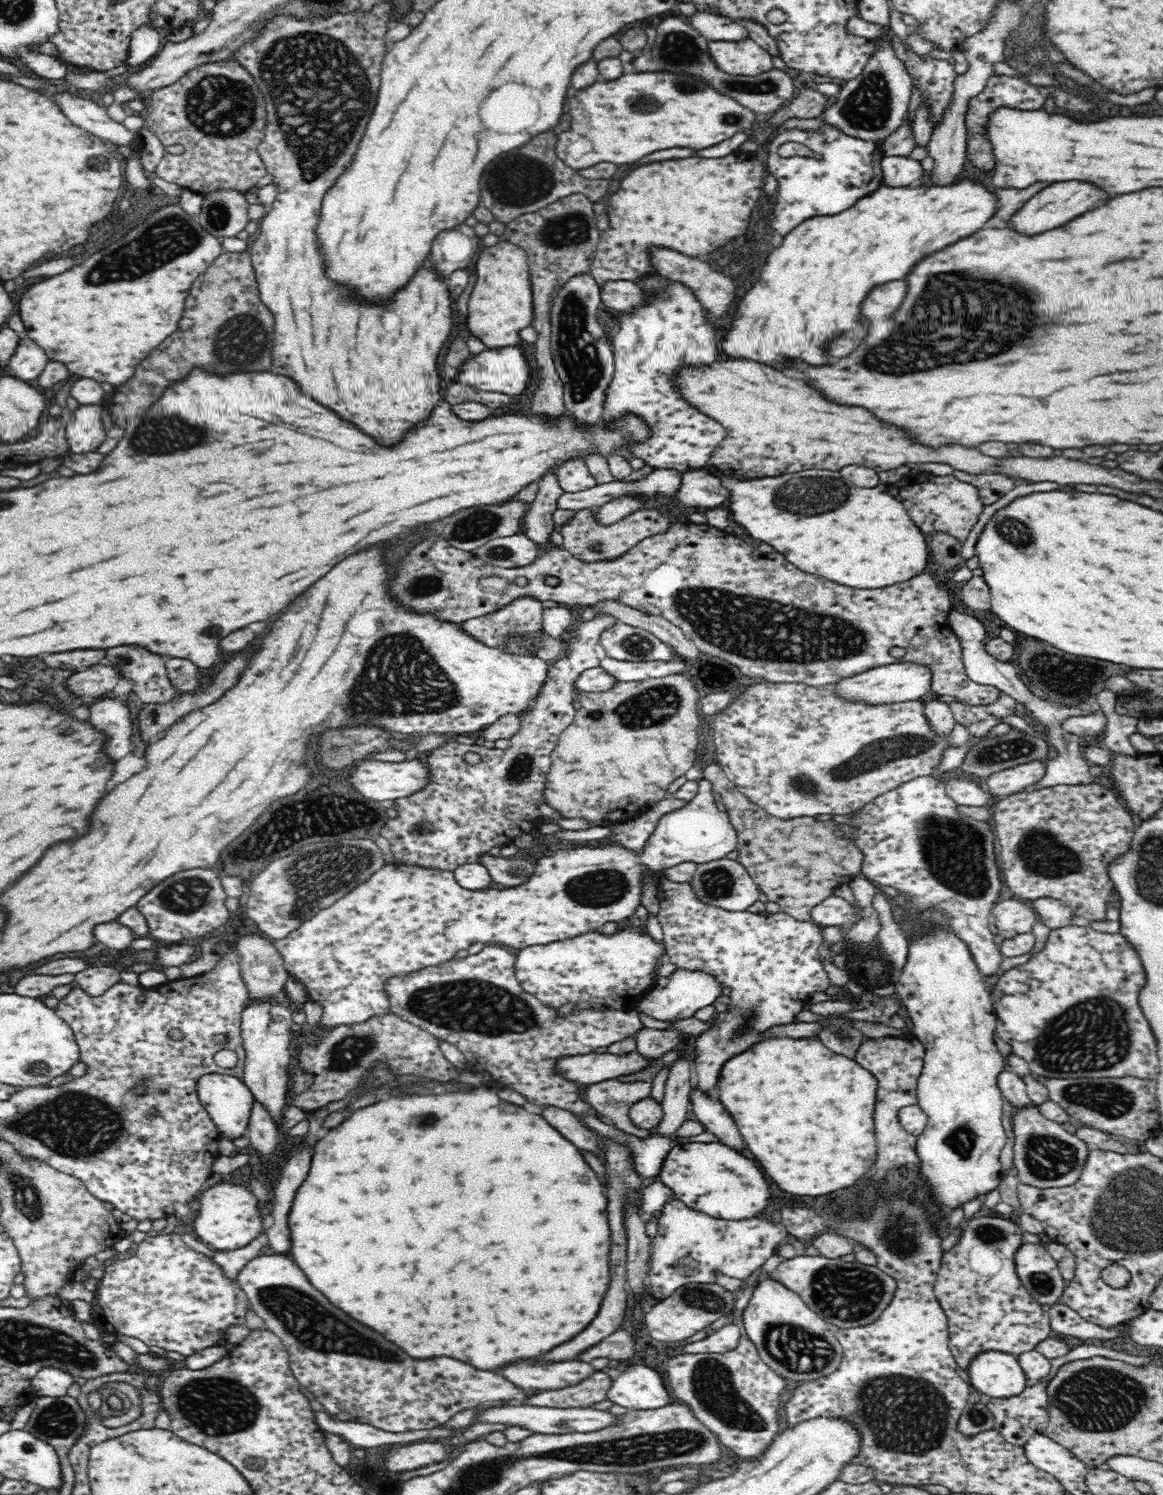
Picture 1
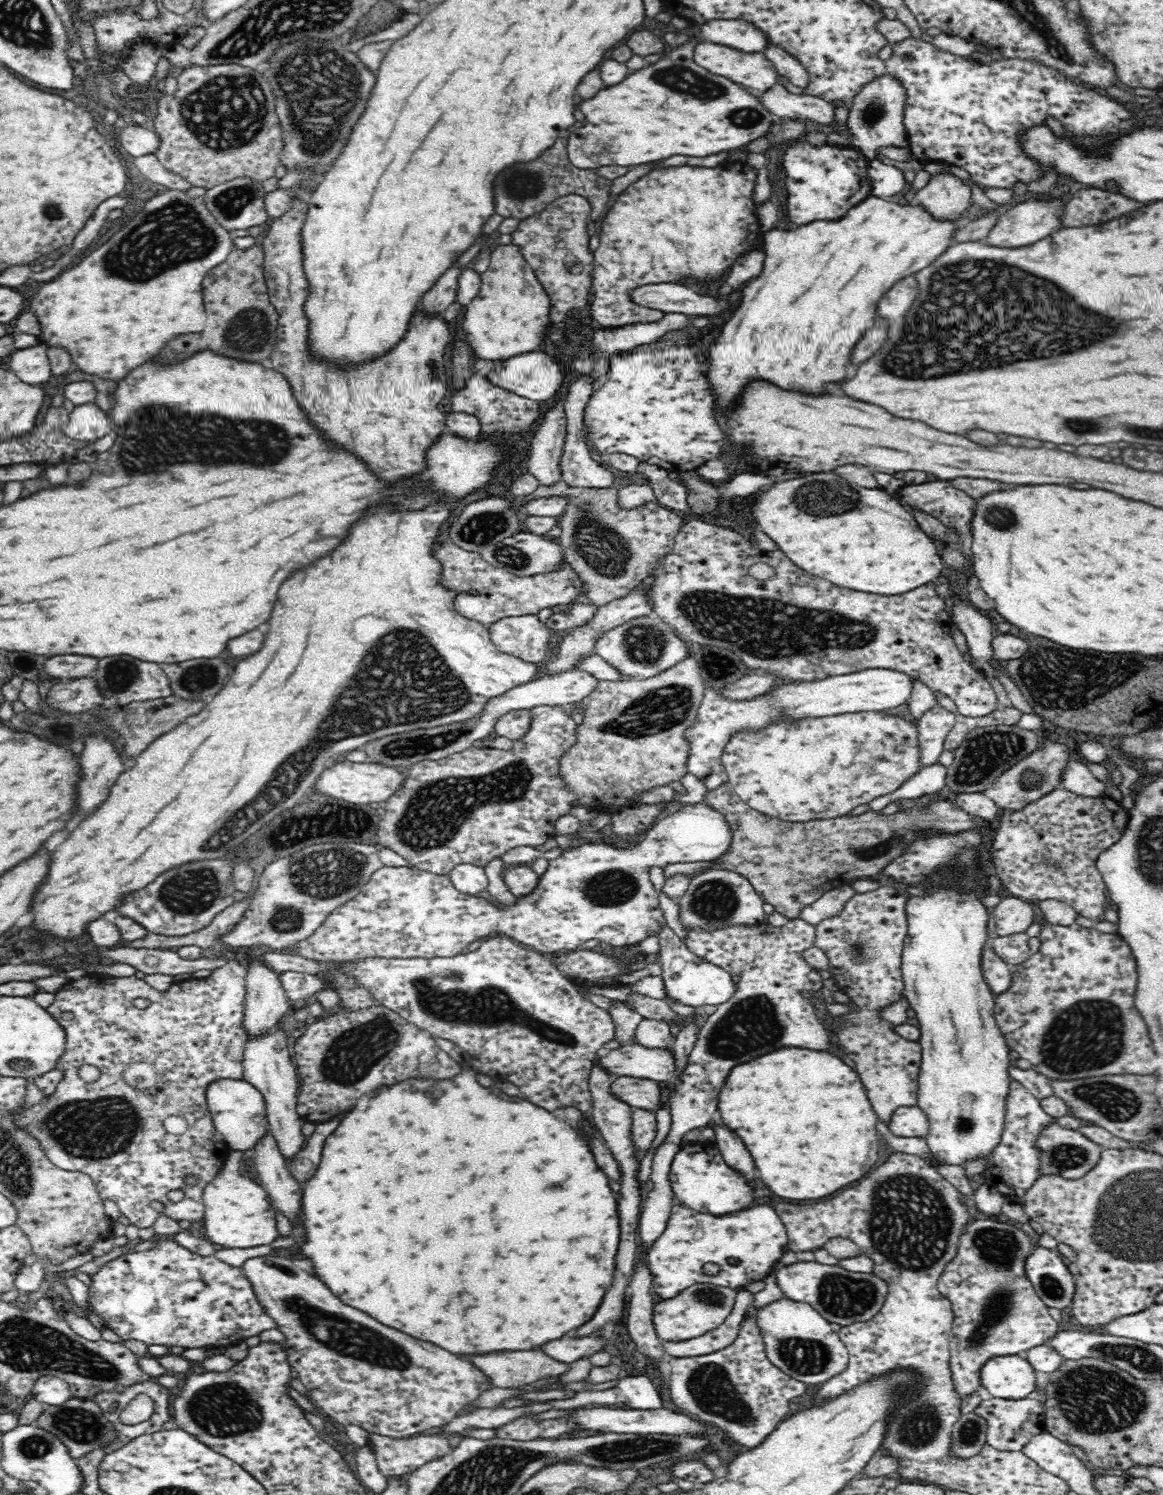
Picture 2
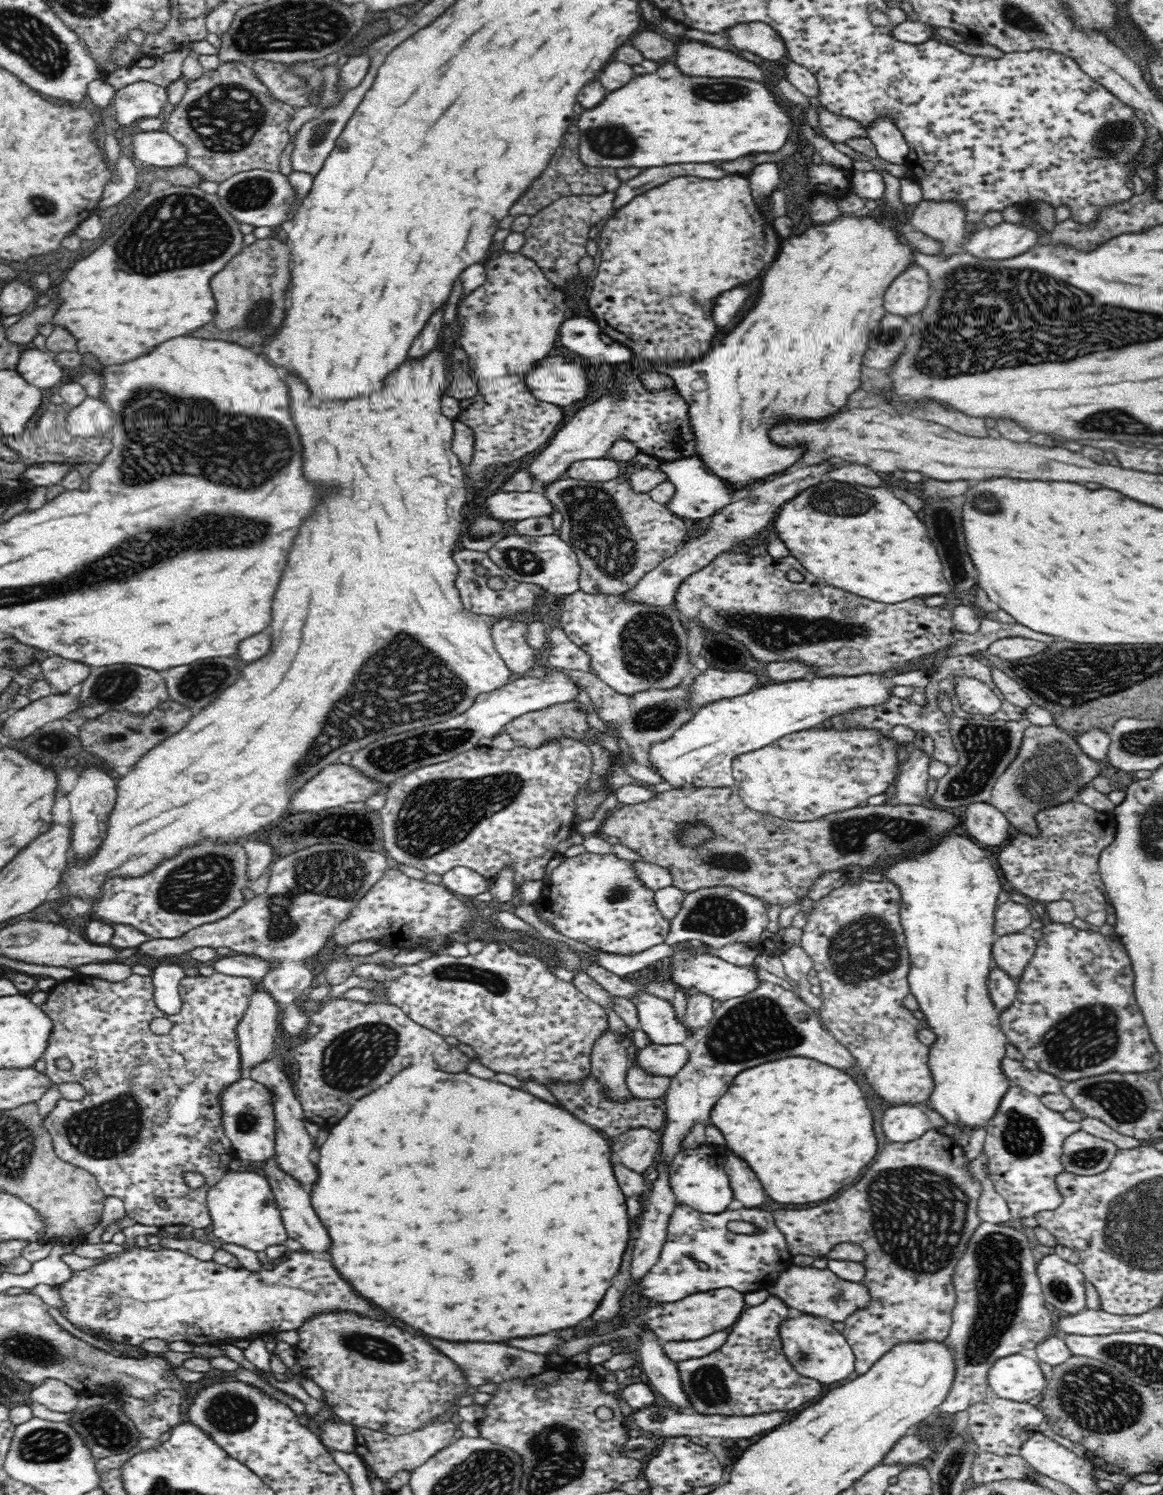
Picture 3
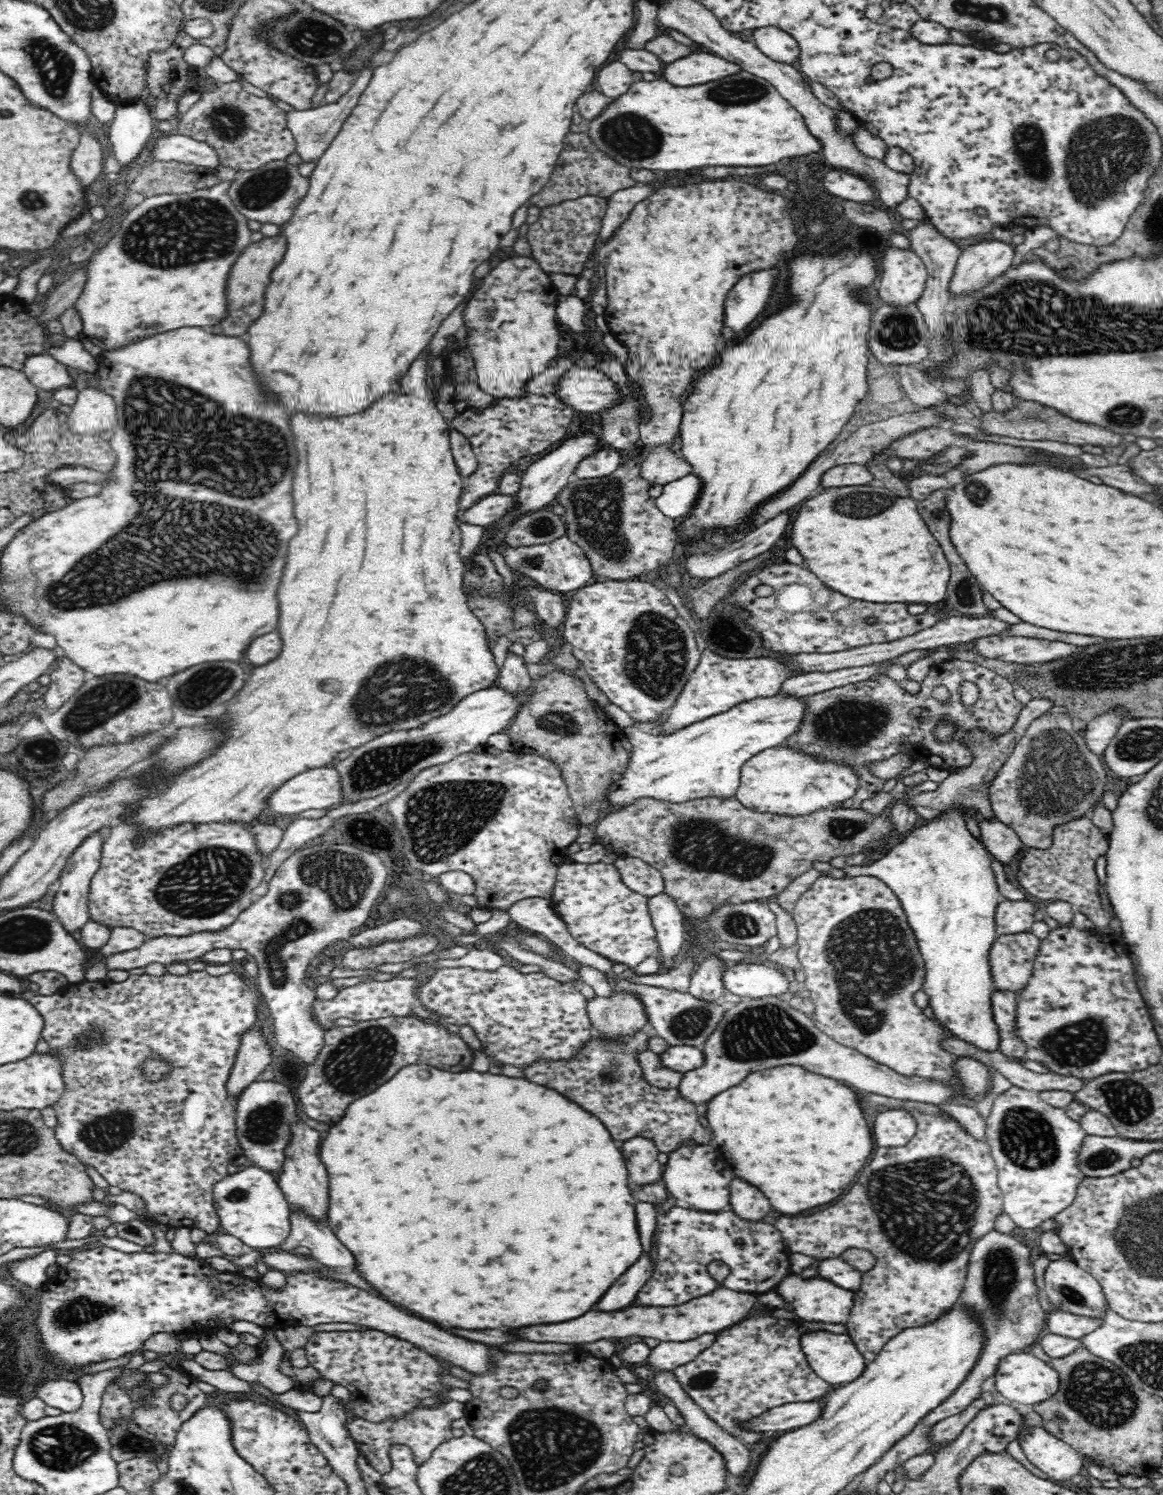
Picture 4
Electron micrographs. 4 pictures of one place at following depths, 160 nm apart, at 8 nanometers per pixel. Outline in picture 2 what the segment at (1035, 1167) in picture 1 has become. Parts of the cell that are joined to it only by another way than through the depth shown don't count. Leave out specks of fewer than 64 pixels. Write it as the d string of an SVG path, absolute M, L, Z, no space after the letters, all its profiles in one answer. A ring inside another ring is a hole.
M1048 1122L1048 1125L1041 1131L1036 1138L1035 1146L1041 1152L1039 1157L1040 1176L1054 1175L1066 1180L1082 1178L1086 1172L1097 1166L1103 1148L1095 1144L1092 1140L1083 1136L1077 1130L1067 1130L1062 1128L1059 1123Z

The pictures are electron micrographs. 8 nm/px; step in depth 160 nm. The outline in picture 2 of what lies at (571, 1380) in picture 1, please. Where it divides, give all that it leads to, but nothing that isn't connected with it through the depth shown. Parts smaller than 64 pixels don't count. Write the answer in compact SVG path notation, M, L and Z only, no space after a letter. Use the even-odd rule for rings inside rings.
M518 1350L472 1356L470 1360L500 1388L518 1388L552 1377L560 1377L569 1368L567 1363L550 1358L538 1350Z

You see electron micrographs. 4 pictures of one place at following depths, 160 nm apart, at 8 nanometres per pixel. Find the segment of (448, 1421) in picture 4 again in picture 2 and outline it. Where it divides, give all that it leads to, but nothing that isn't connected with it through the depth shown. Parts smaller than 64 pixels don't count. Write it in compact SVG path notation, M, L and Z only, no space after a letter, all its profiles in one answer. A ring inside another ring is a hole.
M424 1433L404 1438L369 1434L369 1445L384 1476L408 1476L419 1466L442 1458L451 1452L446 1436Z

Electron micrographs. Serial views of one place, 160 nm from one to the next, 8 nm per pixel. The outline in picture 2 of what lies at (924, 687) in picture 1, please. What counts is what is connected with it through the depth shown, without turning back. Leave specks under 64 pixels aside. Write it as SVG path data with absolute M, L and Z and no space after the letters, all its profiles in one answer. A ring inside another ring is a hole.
M870 667L866 670L859 670L855 674L842 674L835 675L832 678L826 678L816 682L785 682L779 683L770 692L765 695L758 695L757 697L741 700L730 701L726 698L722 699L722 695L718 692L718 688L708 688L705 686L706 691L704 698L700 703L698 710L698 722L696 725L692 725L686 732L688 742L691 744L689 748L689 757L687 762L687 771L698 778L706 785L708 791L715 790L718 786L727 782L726 771L724 771L724 765L722 765L722 752L726 742L730 742L730 736L734 732L738 733L742 728L749 728L750 730L760 730L762 726L766 726L769 723L775 722L781 713L784 713L786 717L792 717L794 721L797 719L807 717L826 717L836 714L845 713L858 713L865 711L886 711L889 709L896 709L907 703L910 700L910 694L914 689L914 679L910 675L899 672L892 669L878 669Z

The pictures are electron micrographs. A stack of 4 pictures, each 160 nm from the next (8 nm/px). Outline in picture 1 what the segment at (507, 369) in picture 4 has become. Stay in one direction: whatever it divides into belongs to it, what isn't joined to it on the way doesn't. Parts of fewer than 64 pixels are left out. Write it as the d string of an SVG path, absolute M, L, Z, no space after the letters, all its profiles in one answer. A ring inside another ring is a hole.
M508 241L484 247L475 264L476 281L468 304L467 328L487 348L516 346L518 330L530 326L534 312L526 251Z

